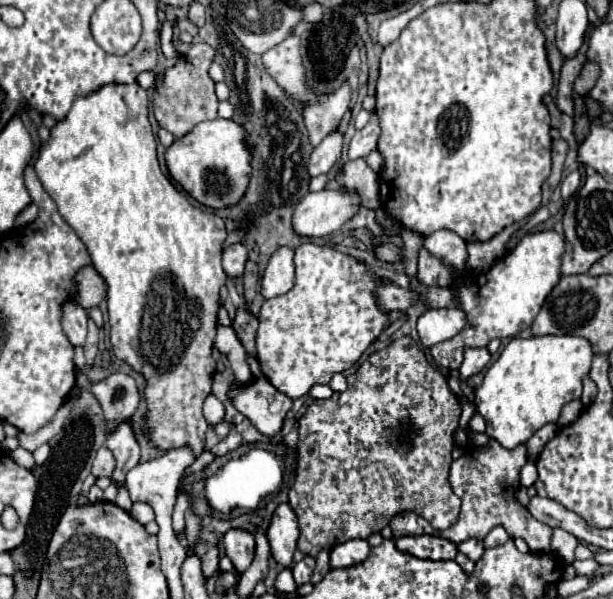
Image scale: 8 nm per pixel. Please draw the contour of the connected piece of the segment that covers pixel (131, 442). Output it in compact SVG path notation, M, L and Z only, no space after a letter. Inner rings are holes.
M124 420L114 430L108 430L106 432L106 446L116 456L116 470L112 474L112 480L124 484L126 472L140 462L140 444L134 436L132 422Z

